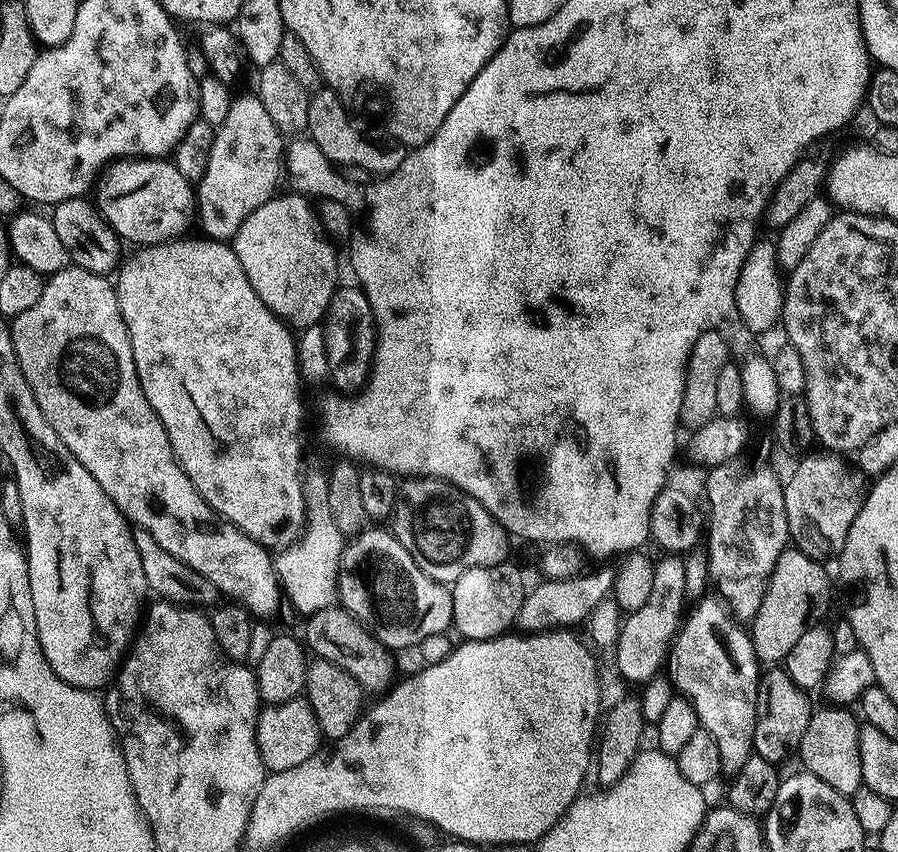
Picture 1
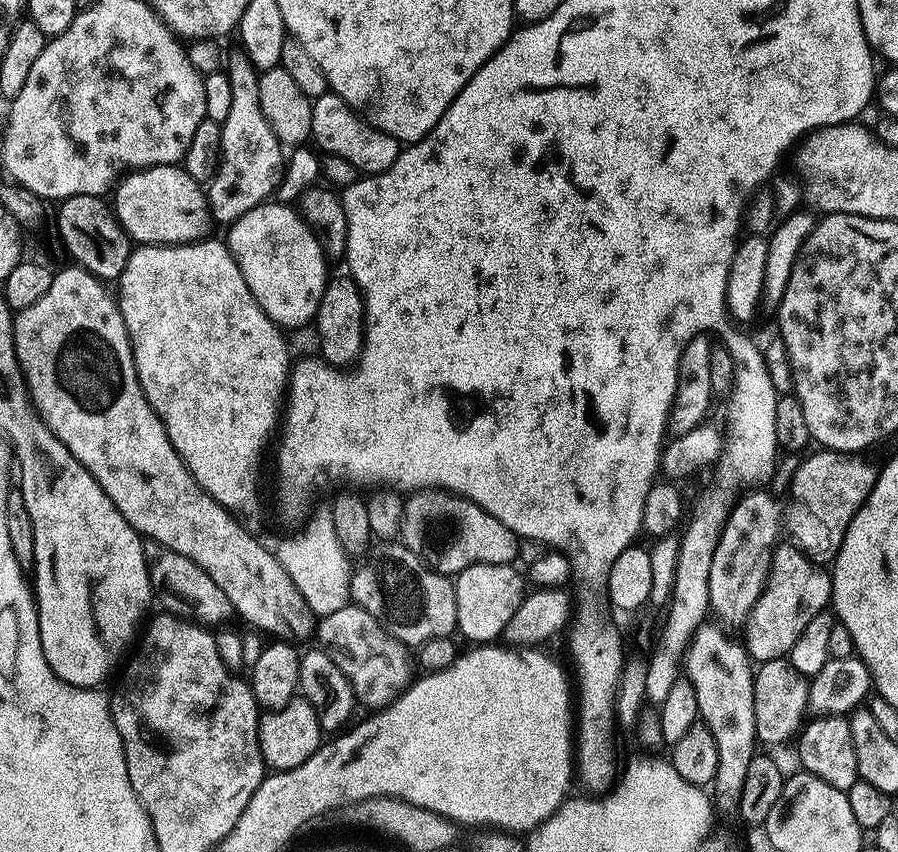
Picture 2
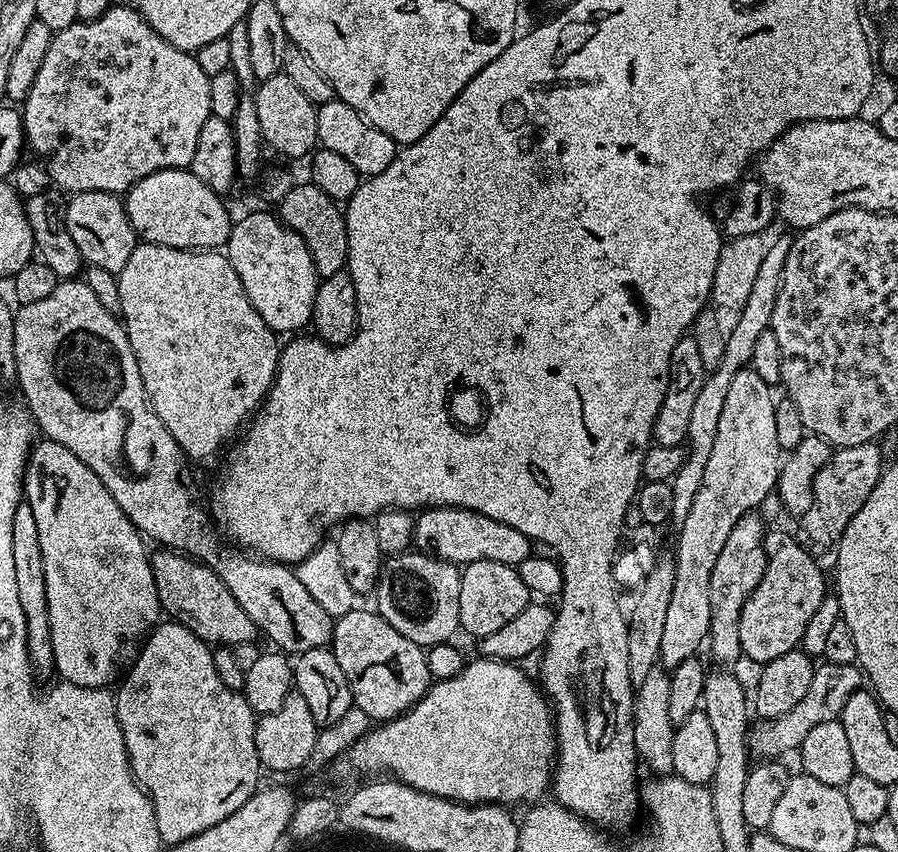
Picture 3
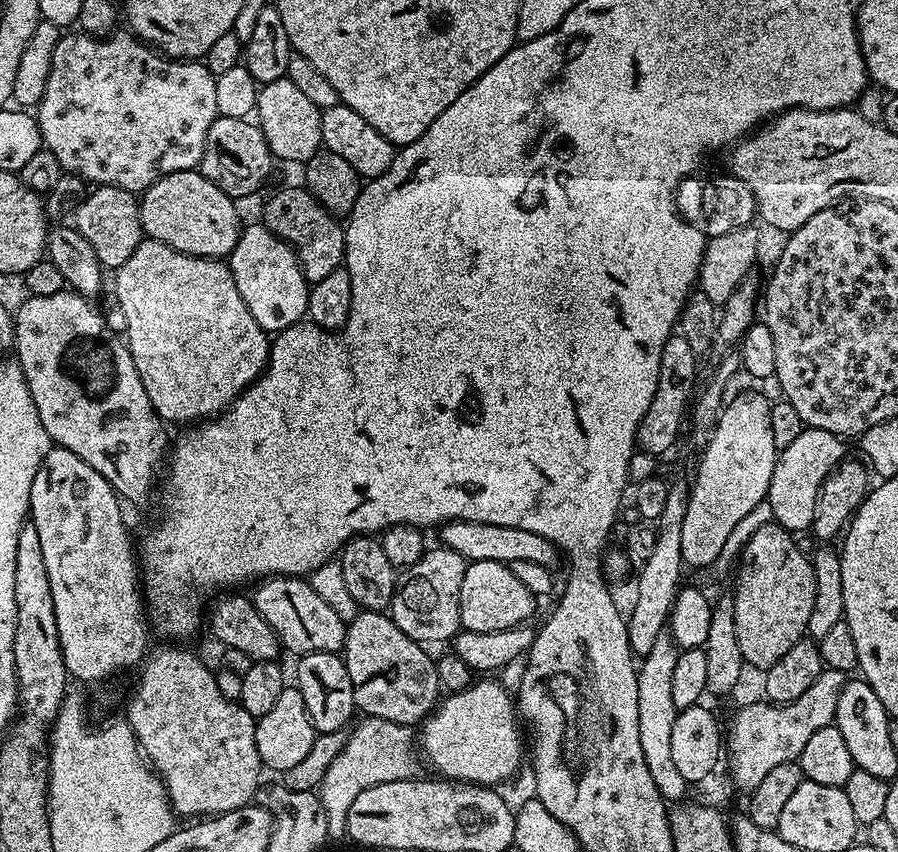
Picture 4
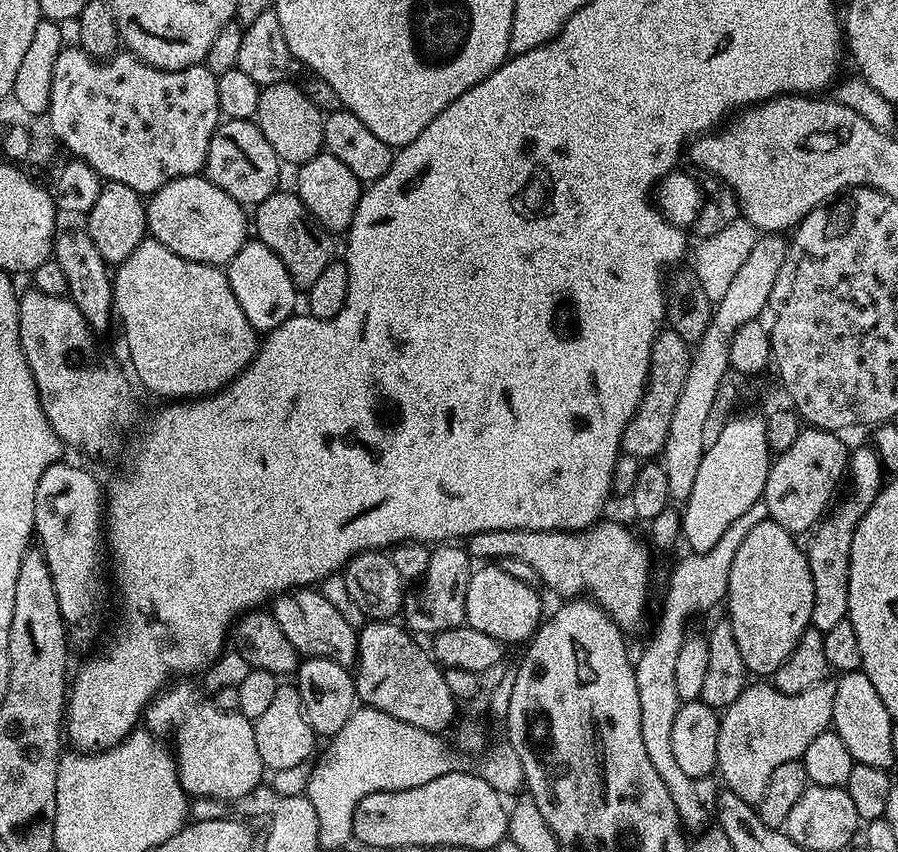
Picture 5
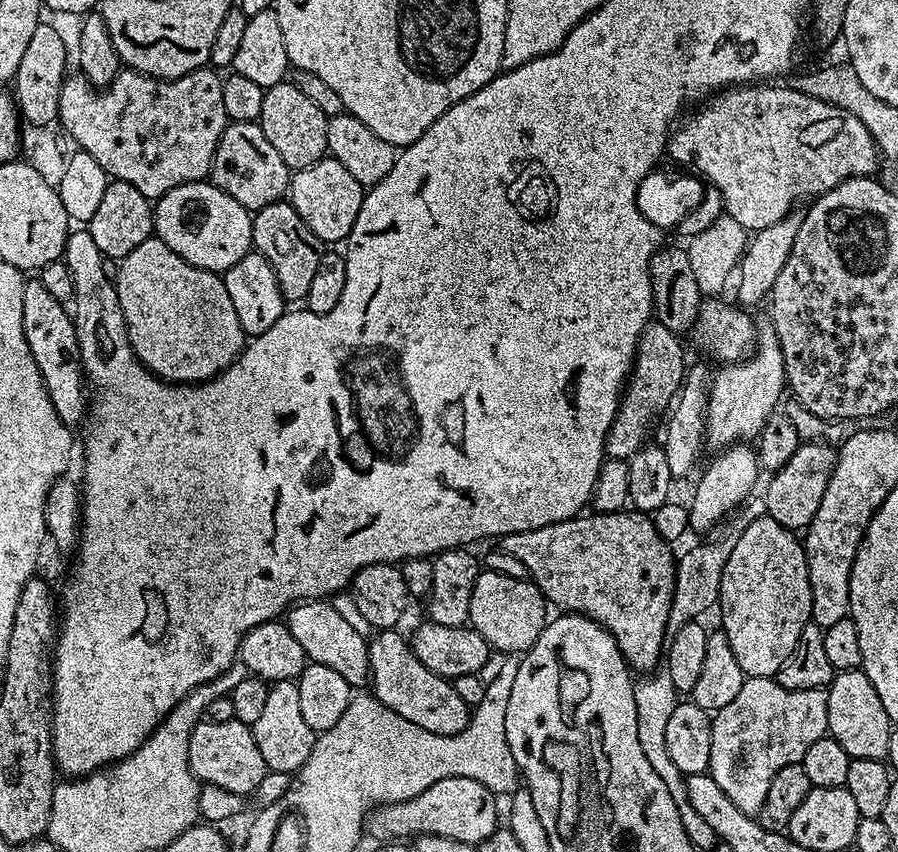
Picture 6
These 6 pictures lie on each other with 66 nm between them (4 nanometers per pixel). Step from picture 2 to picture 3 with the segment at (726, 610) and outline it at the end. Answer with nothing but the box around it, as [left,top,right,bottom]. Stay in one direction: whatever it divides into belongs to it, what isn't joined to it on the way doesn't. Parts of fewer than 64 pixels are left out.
[706,515,766,666]

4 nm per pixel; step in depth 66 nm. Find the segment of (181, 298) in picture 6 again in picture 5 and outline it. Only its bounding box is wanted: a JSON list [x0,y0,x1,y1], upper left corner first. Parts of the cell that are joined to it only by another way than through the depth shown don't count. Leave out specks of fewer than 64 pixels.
[112,238,258,402]

